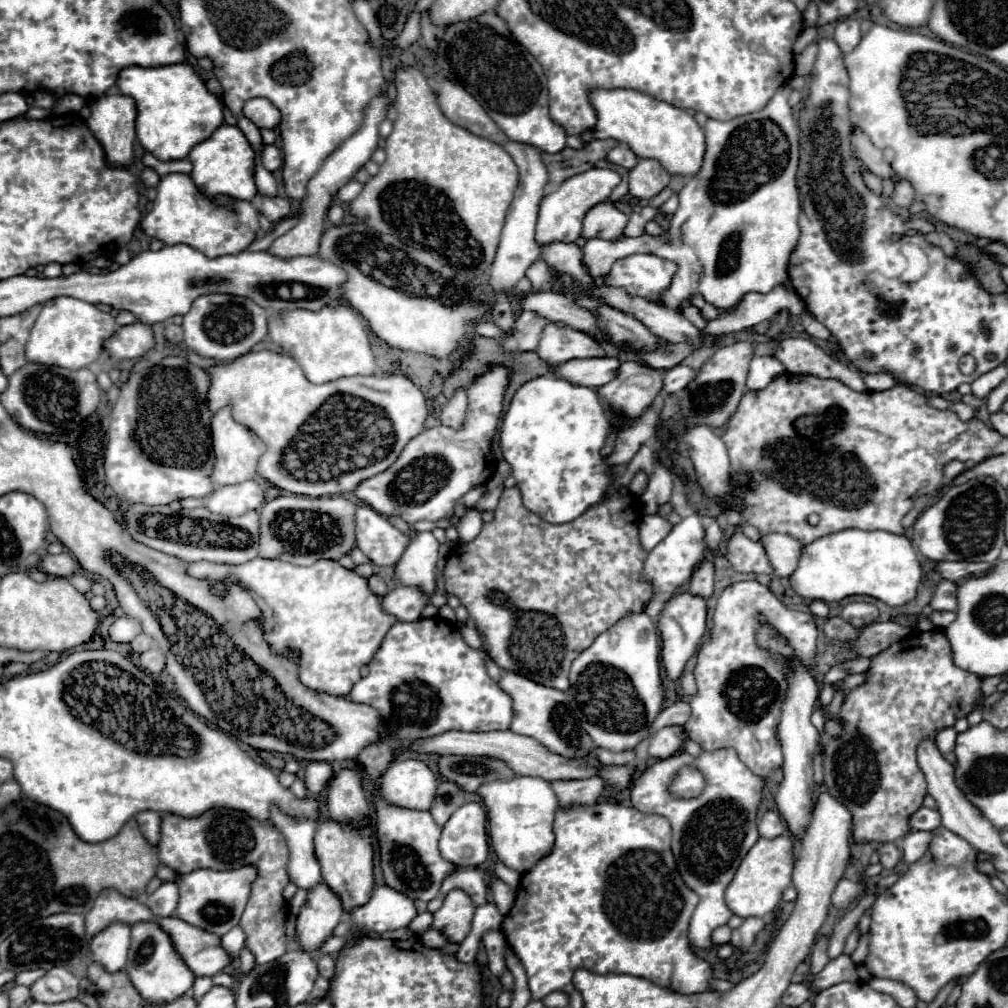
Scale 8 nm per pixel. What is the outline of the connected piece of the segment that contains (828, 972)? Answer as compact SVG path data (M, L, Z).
M839 955L837 959L831 959L827 963L827 967L815 975L815 985L817 989L827 989L827 987L833 987L833 985L839 985L843 981L857 981L857 971L855 971L855 963L851 961L849 955Z

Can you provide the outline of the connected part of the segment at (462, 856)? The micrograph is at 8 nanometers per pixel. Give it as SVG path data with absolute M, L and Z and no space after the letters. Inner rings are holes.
M465 803L463 807L459 807L451 815L451 819L443 825L443 835L439 839L441 855L447 861L451 861L459 867L477 867L477 865L481 865L489 855L485 823L487 823L487 811L481 803Z

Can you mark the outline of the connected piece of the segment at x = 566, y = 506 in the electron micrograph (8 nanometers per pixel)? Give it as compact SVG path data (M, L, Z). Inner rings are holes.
M553 373L523 383L513 395L503 419L501 449L513 469L513 477L517 479L517 487L521 489L525 507L549 523L569 523L577 519L585 509L601 501L607 485L613 481L611 469L605 465L599 453L607 439L607 433L609 419L605 417L597 391L593 391L591 387L573 385L555 377Z

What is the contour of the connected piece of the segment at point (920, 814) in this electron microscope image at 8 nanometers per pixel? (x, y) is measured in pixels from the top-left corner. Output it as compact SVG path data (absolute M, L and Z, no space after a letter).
M921 807L913 817L911 817L911 827L915 831L933 831L941 825L941 817L935 809Z

